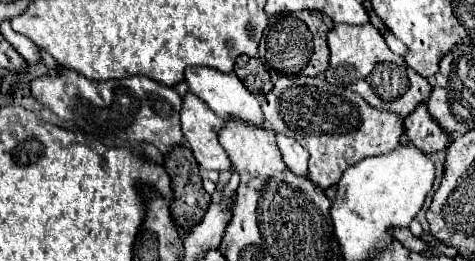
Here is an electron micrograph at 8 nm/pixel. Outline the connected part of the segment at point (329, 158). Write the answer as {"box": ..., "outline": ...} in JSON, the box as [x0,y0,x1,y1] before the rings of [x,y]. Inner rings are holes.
{"box":[262,75,402,189],"outline":[[[324,75],[280,77],[274,83],[274,89],[264,95],[262,109],[274,131],[296,137],[296,141],[310,151],[310,179],[322,189],[338,183],[342,173],[364,157],[396,149],[402,135],[400,117],[372,109],[358,93],[352,93],[342,85],[330,85]]]}

